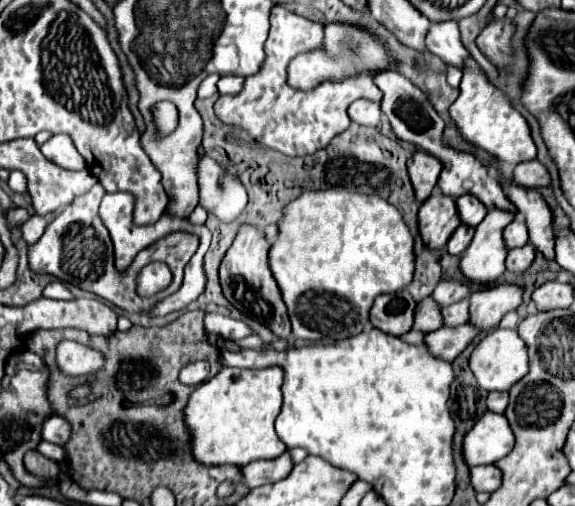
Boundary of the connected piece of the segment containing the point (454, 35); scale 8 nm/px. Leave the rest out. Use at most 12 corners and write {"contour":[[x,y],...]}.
{"contour":[[457,21],[433,23],[425,43],[463,71],[471,57]]}

